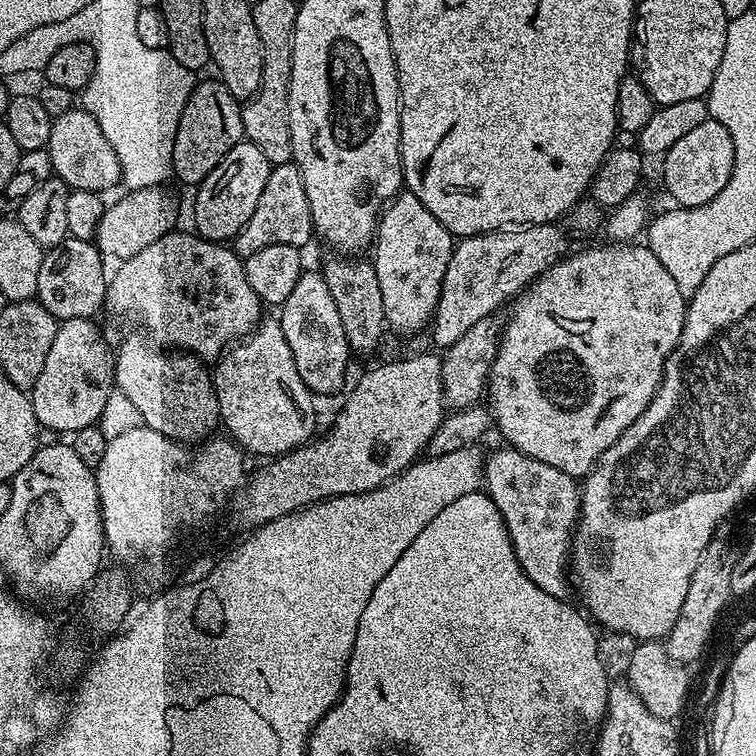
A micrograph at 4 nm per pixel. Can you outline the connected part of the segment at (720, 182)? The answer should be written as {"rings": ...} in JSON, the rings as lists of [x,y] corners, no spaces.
{"rings":[[[708,119],[690,134],[682,134],[674,146],[664,153],[662,157],[664,163],[664,188],[673,196],[675,203],[682,208],[693,208],[702,206],[730,182],[730,174],[734,170],[734,142],[730,130],[722,126],[722,122]]]}

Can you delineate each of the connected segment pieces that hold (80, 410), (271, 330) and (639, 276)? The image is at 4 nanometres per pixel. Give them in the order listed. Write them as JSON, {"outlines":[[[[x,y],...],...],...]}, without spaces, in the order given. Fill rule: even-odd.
{"outlines":[[[[72,318],[61,321],[57,325],[53,345],[50,346],[49,357],[38,376],[38,381],[30,393],[34,406],[35,417],[41,427],[48,428],[57,434],[75,434],[77,430],[96,424],[108,399],[109,392],[114,388],[115,353],[109,348],[93,319]]],[[[261,319],[243,339],[233,343],[224,355],[215,361],[212,385],[220,407],[220,423],[225,429],[228,427],[227,435],[245,453],[253,452],[256,456],[264,456],[260,458],[282,456],[285,452],[304,447],[317,431],[316,408],[312,405],[313,393],[309,392],[306,382],[302,382],[298,366],[294,366],[294,354],[286,342],[286,334],[282,334],[279,319]]],[[[603,242],[597,248],[584,246],[581,252],[573,251],[558,261],[554,266],[547,268],[541,276],[532,281],[519,296],[515,297],[511,305],[512,317],[507,318],[506,327],[500,337],[500,349],[496,360],[492,364],[490,379],[486,385],[486,404],[492,413],[495,431],[505,436],[507,443],[518,451],[538,458],[566,474],[583,478],[596,465],[598,458],[614,442],[618,442],[621,434],[640,417],[642,410],[650,406],[654,394],[664,377],[664,367],[668,355],[675,350],[682,338],[682,326],[686,318],[686,293],[678,290],[678,282],[670,278],[670,270],[658,262],[658,258],[648,249],[644,242]]]]}

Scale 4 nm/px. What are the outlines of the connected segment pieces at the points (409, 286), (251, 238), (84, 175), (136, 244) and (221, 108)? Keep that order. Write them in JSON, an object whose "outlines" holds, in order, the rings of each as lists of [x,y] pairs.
{"outlines":[[[[404,190],[399,196],[396,196],[388,203],[387,208],[380,214],[380,223],[376,225],[376,235],[374,237],[374,249],[376,248],[376,257],[374,263],[376,273],[378,274],[378,286],[382,286],[382,306],[384,307],[384,319],[389,329],[394,328],[398,332],[420,332],[429,327],[432,323],[432,315],[436,312],[438,306],[438,298],[442,294],[442,278],[446,278],[446,266],[450,266],[450,258],[454,247],[454,237],[452,233],[446,230],[446,226],[442,226],[442,222],[438,222],[438,218],[434,218],[434,214],[430,214],[430,210],[426,210],[426,206],[422,206],[422,202],[413,192]]],[[[295,163],[275,165],[262,190],[262,198],[258,198],[258,210],[250,214],[250,222],[236,235],[234,251],[243,258],[254,254],[254,250],[262,250],[262,246],[294,246],[305,247],[308,239],[313,239],[314,229],[310,202],[306,198],[306,186],[302,182],[302,174]]],[[[73,110],[55,117],[47,149],[52,159],[53,173],[67,182],[69,189],[81,188],[103,193],[104,188],[112,188],[115,184],[121,183],[120,167],[114,154],[114,146],[106,142],[102,126],[98,126],[98,122],[94,122],[94,118],[88,112]]],[[[167,187],[133,188],[125,191],[116,201],[105,207],[102,218],[96,227],[94,243],[101,256],[111,258],[116,262],[129,260],[134,254],[146,250],[158,238],[177,227],[176,200],[167,192]]],[[[219,78],[204,80],[193,87],[190,98],[182,110],[178,130],[174,138],[172,170],[175,179],[184,184],[198,186],[226,158],[226,154],[235,144],[245,139],[242,118],[240,117],[241,101],[230,94],[228,87]]]]}

